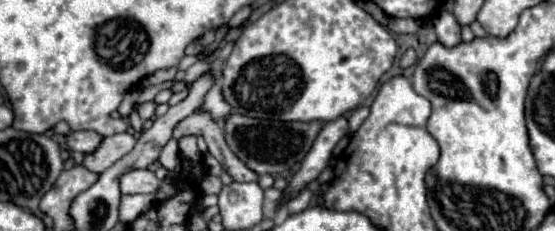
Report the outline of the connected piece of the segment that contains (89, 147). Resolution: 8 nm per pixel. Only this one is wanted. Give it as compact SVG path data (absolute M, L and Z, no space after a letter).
M70 131L64 137L64 141L70 151L90 153L90 151L94 151L94 147L98 147L98 143L102 141L102 135L98 135L94 131Z

